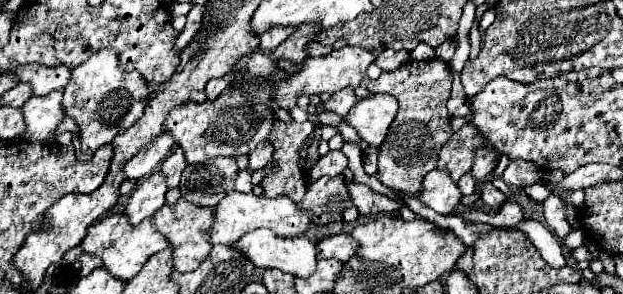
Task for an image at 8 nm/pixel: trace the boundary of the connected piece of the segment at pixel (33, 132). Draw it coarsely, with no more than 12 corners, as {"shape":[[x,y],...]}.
{"shape":[[63,91],[31,97],[21,107],[23,141],[55,137],[65,117],[59,111]]}

